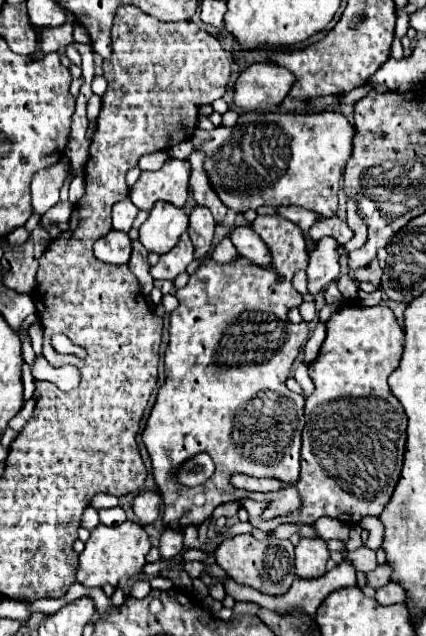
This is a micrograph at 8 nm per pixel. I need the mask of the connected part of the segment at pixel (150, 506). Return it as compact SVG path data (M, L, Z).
M141 491L133 499L133 513L141 517L145 525L151 525L161 511L161 495L159 491Z

